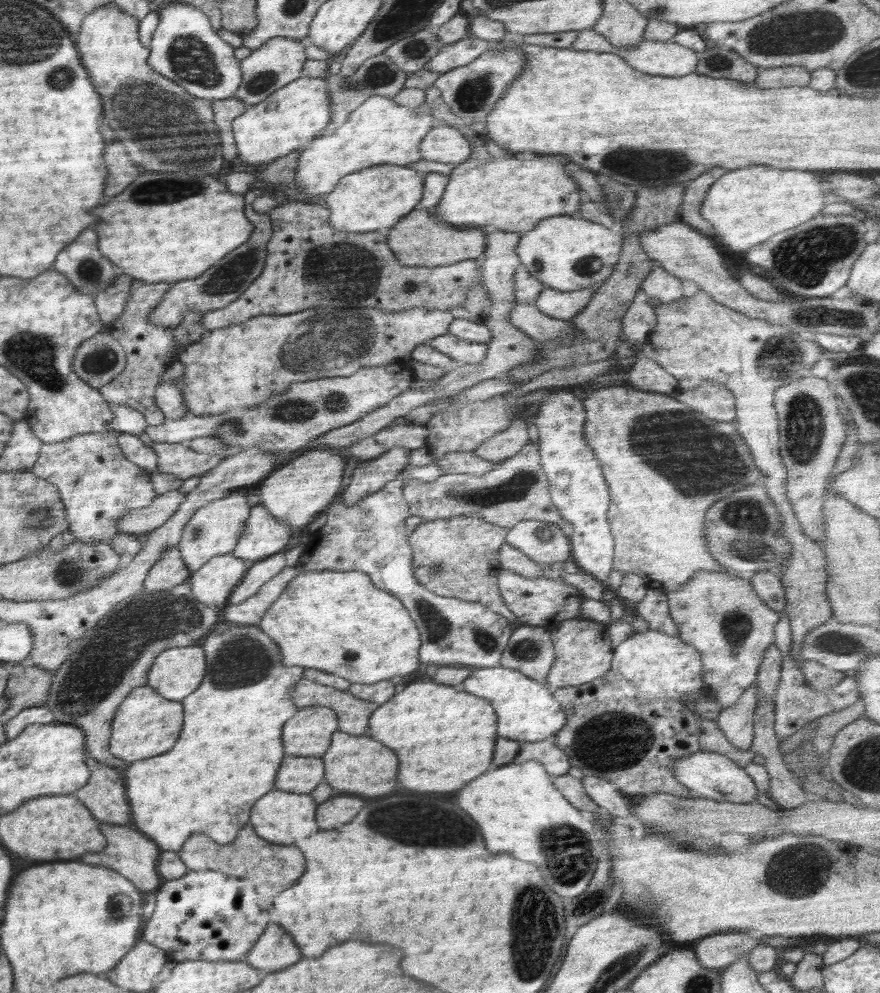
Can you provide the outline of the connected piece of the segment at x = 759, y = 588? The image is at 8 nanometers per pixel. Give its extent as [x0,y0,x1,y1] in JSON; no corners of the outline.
[749,570,786,613]

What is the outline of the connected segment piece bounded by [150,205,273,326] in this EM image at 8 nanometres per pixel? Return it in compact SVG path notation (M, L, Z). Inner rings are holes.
M250 205L245 207L244 213L246 213L250 223L254 225L254 232L250 235L250 238L200 276L172 283L172 288L166 292L164 300L152 310L150 316L152 323L177 326L178 322L184 317L184 311L202 311L206 314L208 311L222 308L230 302L233 303L236 298L240 298L244 290L251 285L251 282L260 277L265 268L267 242L271 239L273 224L269 213L255 212Z

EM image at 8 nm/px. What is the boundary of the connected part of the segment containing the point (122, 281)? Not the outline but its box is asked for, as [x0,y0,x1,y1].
[94,275,133,328]

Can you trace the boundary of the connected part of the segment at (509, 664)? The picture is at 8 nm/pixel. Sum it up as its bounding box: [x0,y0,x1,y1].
[500,625,555,682]

